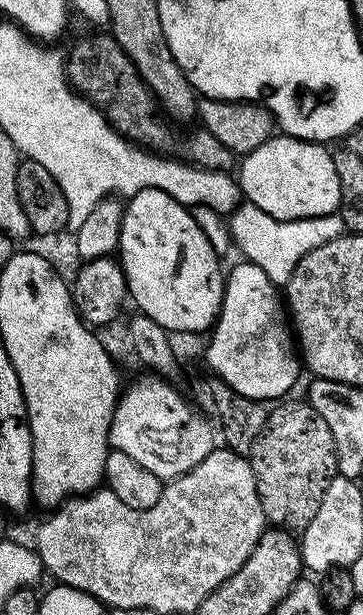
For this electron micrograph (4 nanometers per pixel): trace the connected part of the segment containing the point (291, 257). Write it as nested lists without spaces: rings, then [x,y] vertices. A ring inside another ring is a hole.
[[[248,203],[238,205],[228,221],[229,233],[233,236],[234,243],[241,248],[240,256],[263,267],[263,271],[267,271],[267,279],[271,279],[278,287],[284,287],[288,283],[291,279],[291,271],[295,271],[303,255],[315,251],[315,247],[323,247],[323,243],[331,243],[331,239],[340,237],[346,232],[345,220],[337,213],[298,221],[276,221],[259,207]]]

